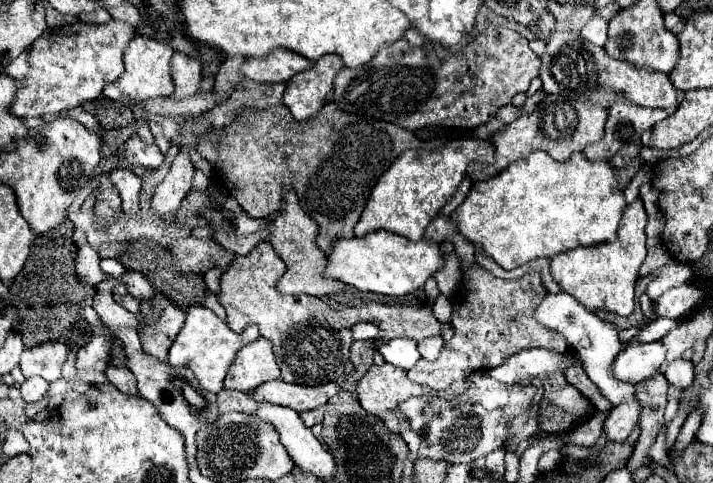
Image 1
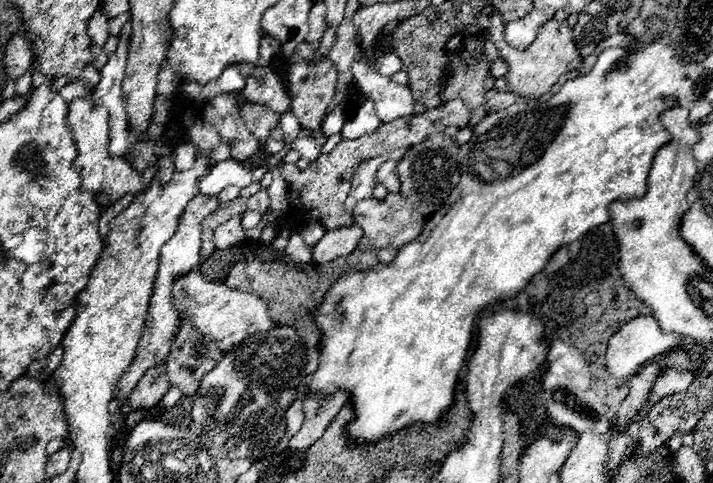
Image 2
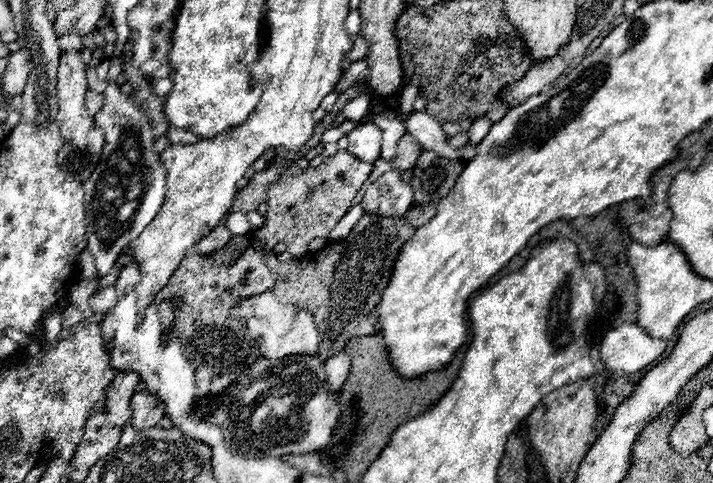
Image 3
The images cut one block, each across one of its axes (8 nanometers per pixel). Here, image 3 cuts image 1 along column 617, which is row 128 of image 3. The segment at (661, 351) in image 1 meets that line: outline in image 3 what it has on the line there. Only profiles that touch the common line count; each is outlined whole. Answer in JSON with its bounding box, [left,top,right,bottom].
[348,124,382,164]

